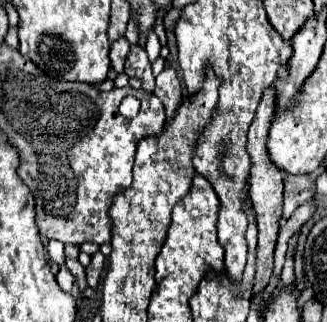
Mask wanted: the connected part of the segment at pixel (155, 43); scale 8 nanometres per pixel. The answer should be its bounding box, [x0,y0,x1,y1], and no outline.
[146,27,162,63]

